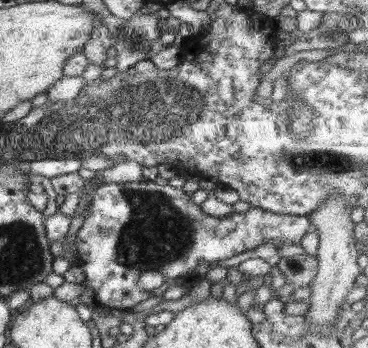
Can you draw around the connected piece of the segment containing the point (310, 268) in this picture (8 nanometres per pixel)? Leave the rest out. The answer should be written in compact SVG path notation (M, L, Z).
M293 255L282 258L276 266L285 277L287 284L295 290L309 286L315 279L318 260L311 255Z

